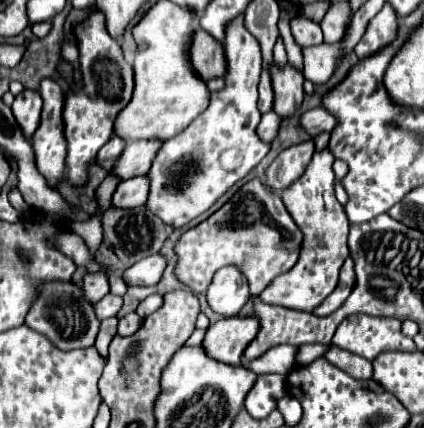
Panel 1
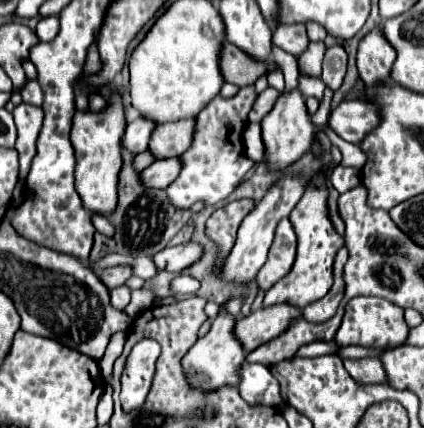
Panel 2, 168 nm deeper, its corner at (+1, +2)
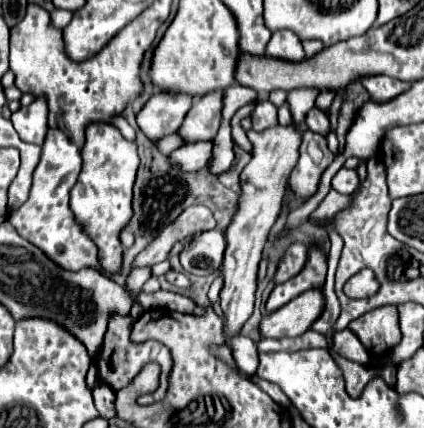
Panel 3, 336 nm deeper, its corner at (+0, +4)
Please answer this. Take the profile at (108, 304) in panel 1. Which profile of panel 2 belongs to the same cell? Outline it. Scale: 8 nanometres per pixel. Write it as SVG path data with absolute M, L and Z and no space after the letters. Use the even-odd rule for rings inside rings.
M119 286L115 290L111 290L111 304L117 310L123 310L131 300L131 288L129 286Z

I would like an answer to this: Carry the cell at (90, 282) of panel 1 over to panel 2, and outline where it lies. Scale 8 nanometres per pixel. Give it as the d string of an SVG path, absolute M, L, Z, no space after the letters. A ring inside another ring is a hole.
M113 266L113 268L105 268L99 278L105 282L105 286L109 290L125 284L129 278L133 276L133 268L131 266Z

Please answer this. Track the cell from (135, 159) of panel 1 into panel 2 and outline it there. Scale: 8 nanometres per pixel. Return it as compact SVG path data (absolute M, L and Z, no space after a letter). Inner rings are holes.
M177 120L157 126L149 142L151 152L157 158L181 156L181 152L185 152L185 148L193 142L193 128L195 120Z

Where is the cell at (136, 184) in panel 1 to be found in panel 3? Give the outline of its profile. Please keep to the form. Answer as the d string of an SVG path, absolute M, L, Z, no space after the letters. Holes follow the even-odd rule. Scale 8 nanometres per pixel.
M212 142L184 144L168 156L170 164L182 172L198 172L208 166L210 158L212 158Z

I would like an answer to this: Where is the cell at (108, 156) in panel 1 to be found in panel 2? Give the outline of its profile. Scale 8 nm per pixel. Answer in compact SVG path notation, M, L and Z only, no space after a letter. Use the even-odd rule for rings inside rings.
M143 116L135 118L133 122L127 124L127 130L123 136L123 146L135 154L145 152L149 148L149 136L153 134L155 126L157 126L157 122L149 120L149 118L143 118Z

